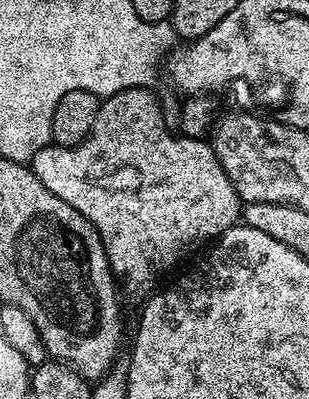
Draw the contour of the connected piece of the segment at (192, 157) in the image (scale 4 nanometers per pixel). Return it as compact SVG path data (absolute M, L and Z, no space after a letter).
M147 87L124 88L100 105L94 130L78 146L49 146L38 150L30 161L32 173L62 202L74 206L96 228L108 255L108 266L117 281L148 284L159 272L172 268L184 252L203 240L219 237L225 228L241 219L240 195L220 165L213 145L204 138L183 134L171 136L160 117L160 104Z

